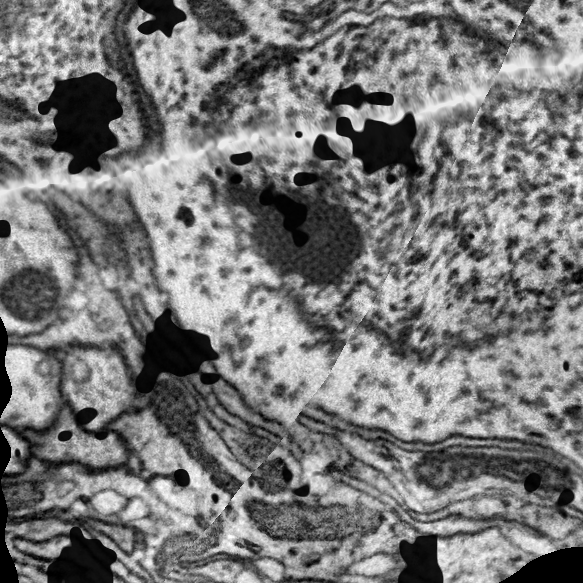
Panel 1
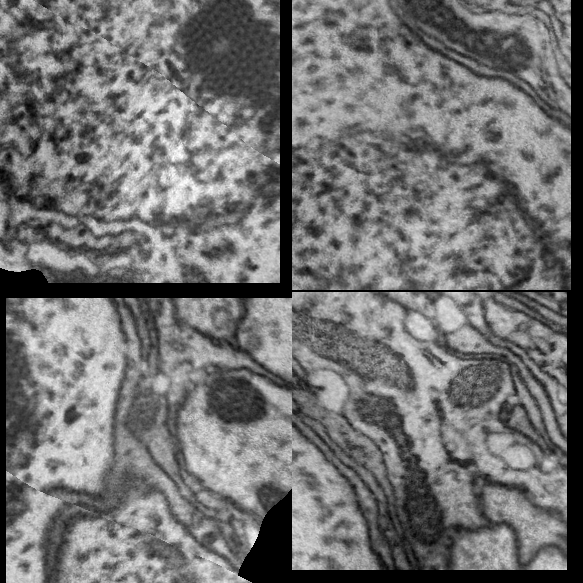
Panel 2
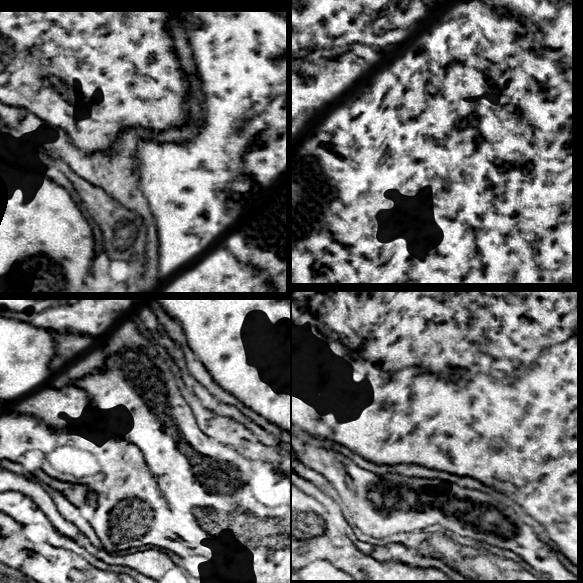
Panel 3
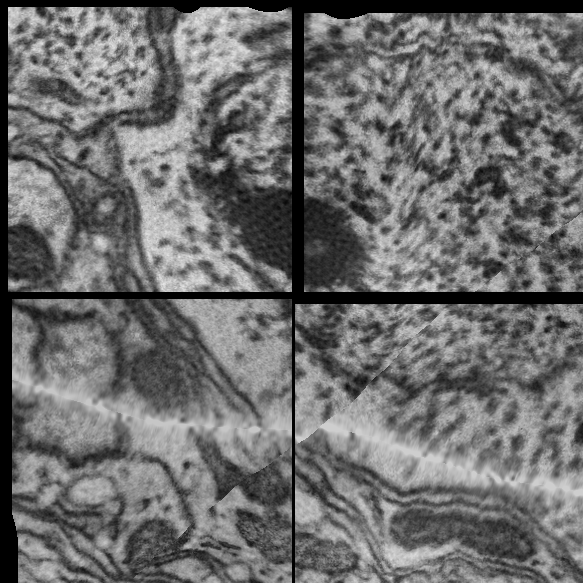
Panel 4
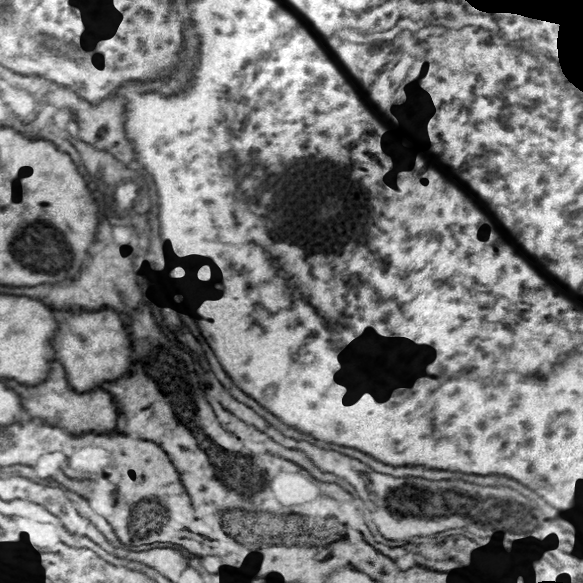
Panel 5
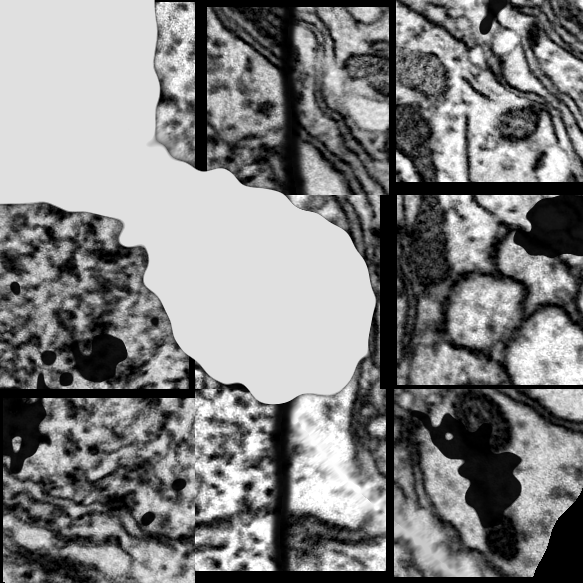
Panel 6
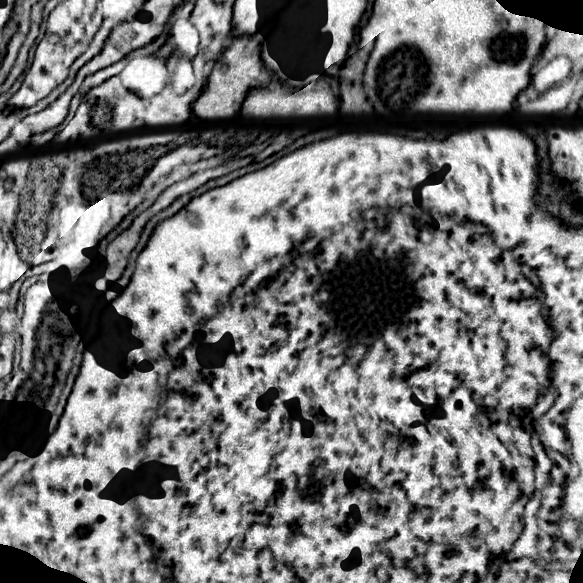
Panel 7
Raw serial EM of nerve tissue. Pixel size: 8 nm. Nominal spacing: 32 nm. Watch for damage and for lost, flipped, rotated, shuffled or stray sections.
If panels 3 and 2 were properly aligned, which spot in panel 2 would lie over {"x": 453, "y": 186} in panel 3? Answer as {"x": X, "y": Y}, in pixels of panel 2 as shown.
{"x": 76, "y": 8}

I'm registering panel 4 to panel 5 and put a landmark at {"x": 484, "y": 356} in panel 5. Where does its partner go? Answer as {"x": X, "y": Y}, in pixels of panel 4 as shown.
{"x": 486, "y": 365}

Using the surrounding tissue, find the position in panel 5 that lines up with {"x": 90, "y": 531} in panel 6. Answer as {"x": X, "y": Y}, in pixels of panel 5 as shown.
{"x": 384, "y": 7}

